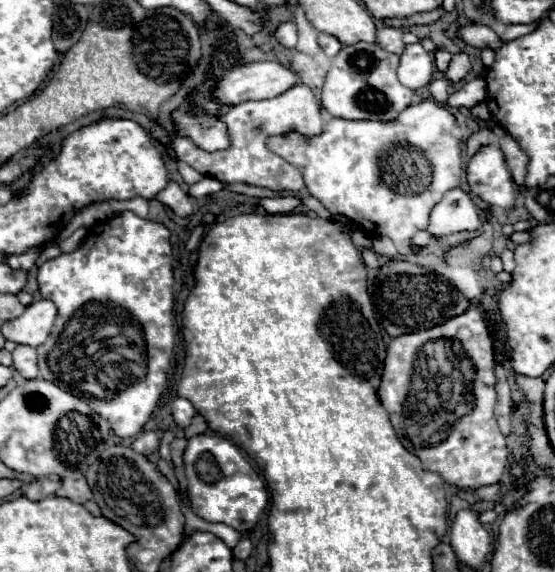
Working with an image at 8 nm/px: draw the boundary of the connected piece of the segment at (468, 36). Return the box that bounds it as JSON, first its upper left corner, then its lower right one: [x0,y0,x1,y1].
[457,23,503,47]

